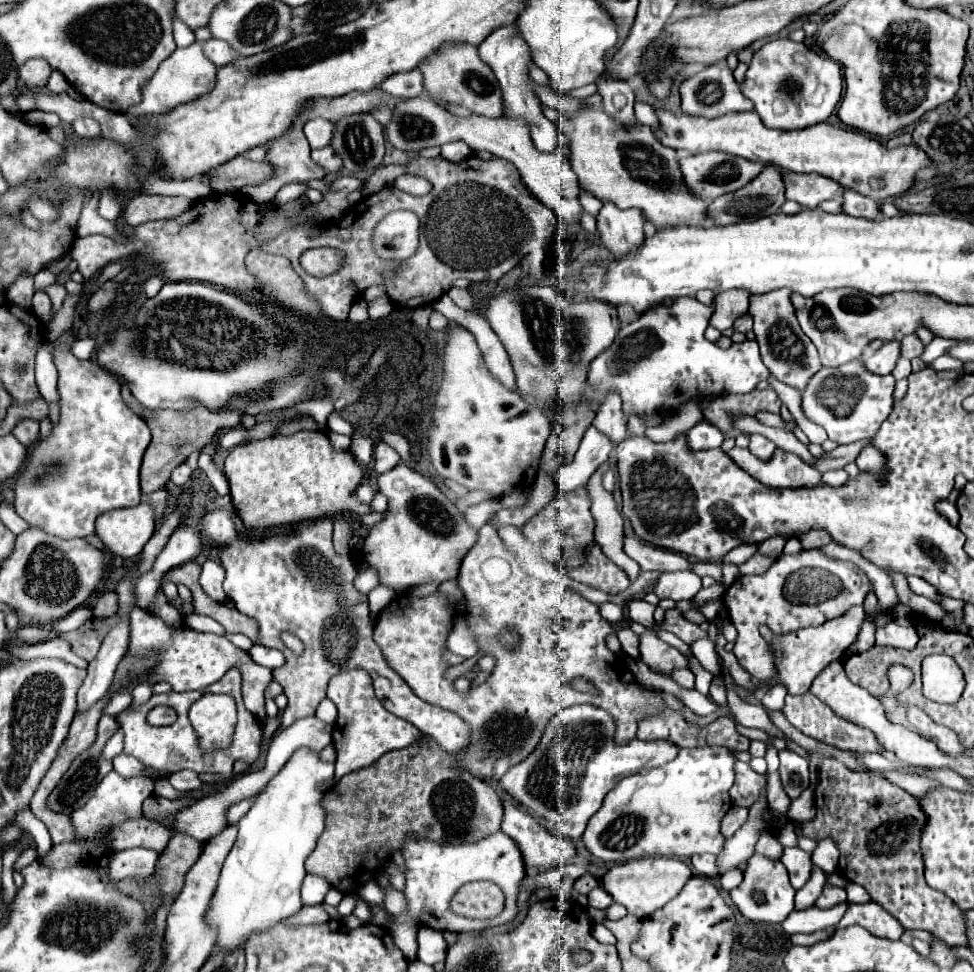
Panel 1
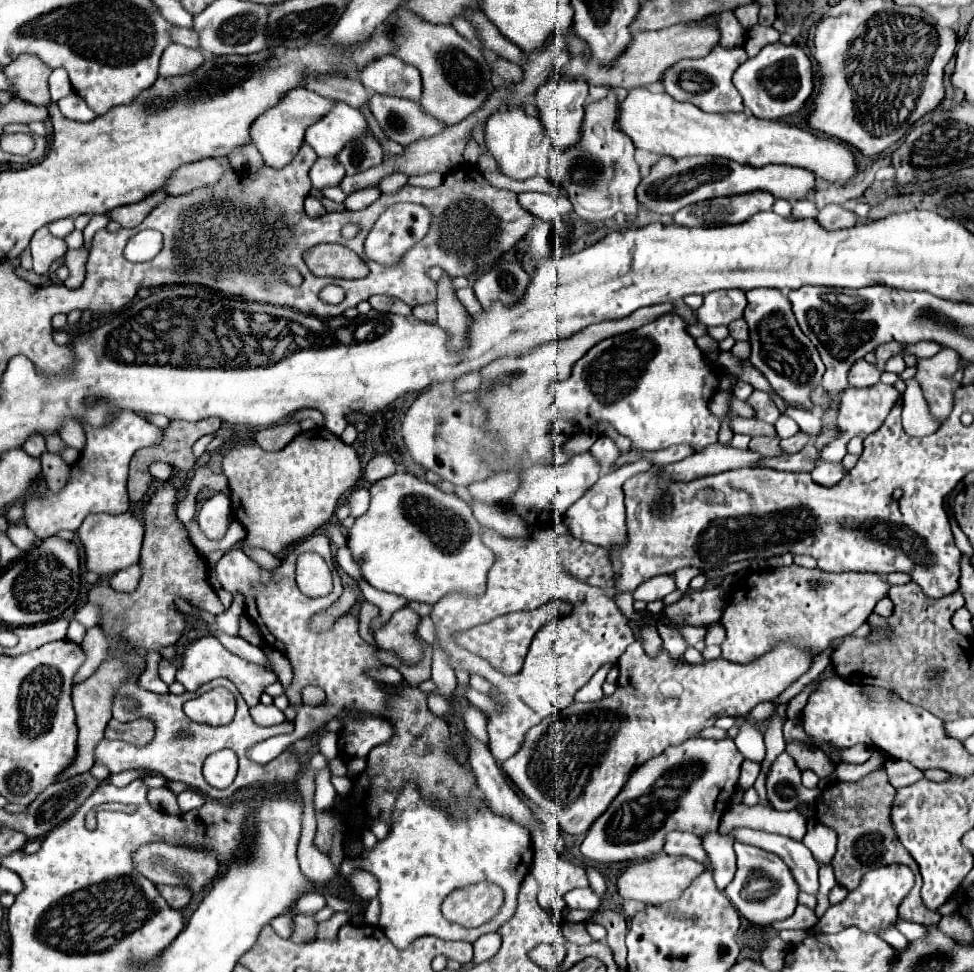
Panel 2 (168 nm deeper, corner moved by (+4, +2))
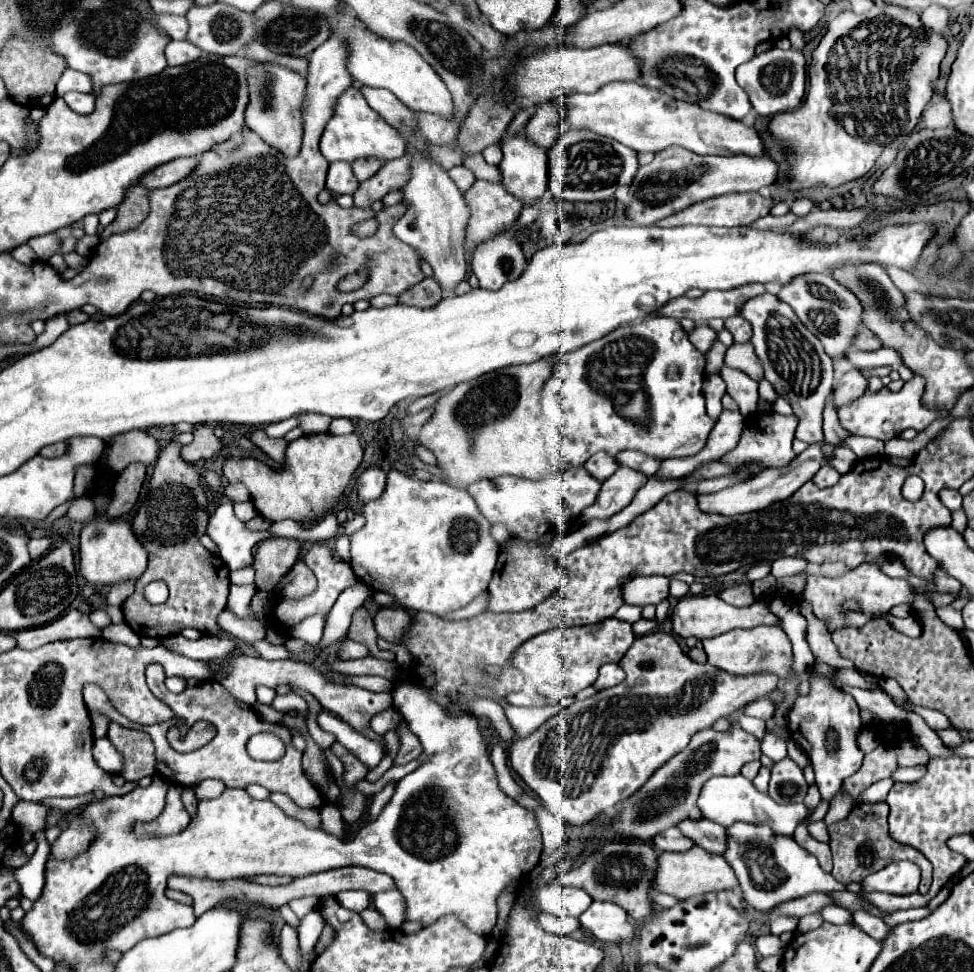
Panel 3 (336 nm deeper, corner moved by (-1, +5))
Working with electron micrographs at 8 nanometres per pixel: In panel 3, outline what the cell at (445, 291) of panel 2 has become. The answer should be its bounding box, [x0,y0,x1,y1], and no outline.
[393,131,469,297]

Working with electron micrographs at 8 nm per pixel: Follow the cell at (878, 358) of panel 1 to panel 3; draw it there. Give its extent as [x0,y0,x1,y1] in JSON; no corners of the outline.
[835,367,869,407]

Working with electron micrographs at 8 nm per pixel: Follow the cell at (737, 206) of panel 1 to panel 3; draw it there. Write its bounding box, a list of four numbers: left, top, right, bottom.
[659,193,773,227]

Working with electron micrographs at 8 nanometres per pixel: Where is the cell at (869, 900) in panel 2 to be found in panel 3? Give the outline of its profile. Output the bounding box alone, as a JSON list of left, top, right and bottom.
[861,861,921,895]

